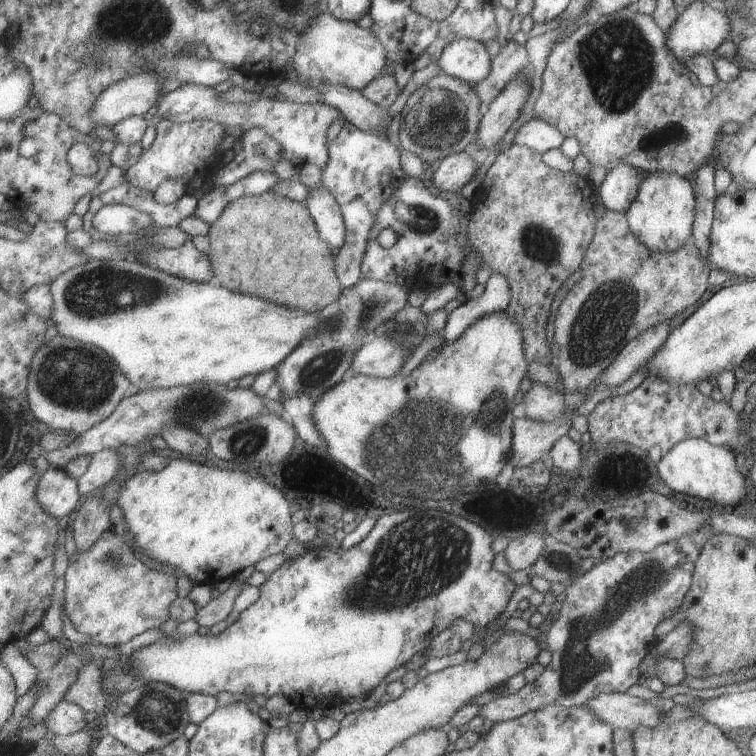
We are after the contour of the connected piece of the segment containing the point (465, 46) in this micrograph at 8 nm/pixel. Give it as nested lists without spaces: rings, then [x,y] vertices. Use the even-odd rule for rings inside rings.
[[[464,37],[450,43],[440,59],[448,74],[473,83],[484,82],[493,69],[493,58],[484,42]]]

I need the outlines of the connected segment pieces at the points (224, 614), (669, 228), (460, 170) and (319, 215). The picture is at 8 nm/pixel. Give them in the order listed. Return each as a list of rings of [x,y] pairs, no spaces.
[[[250,579],[244,582],[236,580],[236,584],[234,584],[232,588],[221,593],[218,598],[211,599],[203,609],[199,610],[196,621],[201,626],[206,626],[206,628],[214,628],[214,626],[220,624],[222,620],[226,620],[226,618],[234,612],[236,600],[240,598],[243,589],[248,587],[248,585],[250,585]]]
[[[667,172],[649,173],[640,184],[636,200],[625,212],[630,230],[640,244],[652,252],[678,252],[693,234],[696,220],[696,196],[692,184],[686,177]]]
[[[460,152],[441,161],[434,172],[434,180],[429,183],[441,193],[450,191],[457,194],[478,177],[480,168],[480,164],[468,152]]]
[[[323,186],[311,191],[312,194],[306,203],[312,211],[312,216],[319,223],[324,238],[340,250],[346,245],[348,238],[347,219],[343,206],[338,202],[335,194]]]

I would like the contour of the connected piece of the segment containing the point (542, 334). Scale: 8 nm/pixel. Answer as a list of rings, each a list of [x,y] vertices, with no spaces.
[[[514,144],[497,157],[486,178],[483,185],[486,194],[482,192],[484,200],[476,203],[476,216],[468,226],[468,236],[484,256],[486,265],[494,273],[504,274],[512,284],[514,298],[508,312],[524,328],[528,360],[552,365],[555,358],[551,354],[551,345],[548,344],[546,336],[550,305],[564,282],[579,270],[595,238],[597,218],[592,197],[598,194],[598,190],[587,177],[579,176],[574,170],[564,172],[552,168],[544,162],[539,151],[518,144]]]

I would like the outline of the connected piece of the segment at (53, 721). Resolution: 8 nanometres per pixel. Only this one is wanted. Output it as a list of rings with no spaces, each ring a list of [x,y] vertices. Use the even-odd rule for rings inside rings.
[[[64,699],[50,713],[46,723],[52,733],[57,735],[73,735],[92,727],[85,720],[86,713],[86,710],[79,704]]]

